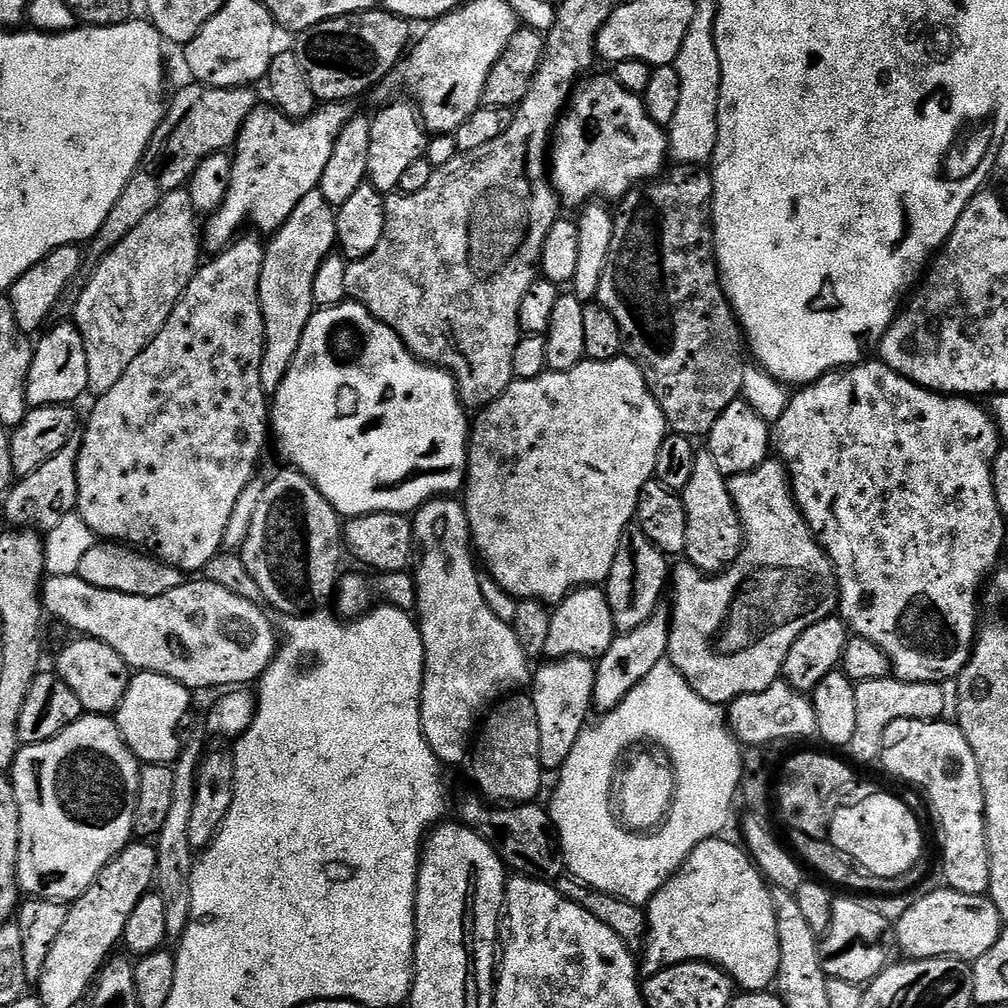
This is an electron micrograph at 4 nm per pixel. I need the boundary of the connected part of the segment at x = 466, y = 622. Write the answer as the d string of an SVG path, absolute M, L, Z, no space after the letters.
M456 498L428 500L421 508L416 509L411 521L416 584L414 612L418 617L424 643L424 685L420 695L420 721L424 741L440 759L441 765L460 764L463 760L465 763L469 759L474 733L481 717L501 698L519 693L523 689L520 687L529 683L530 658L522 650L511 624L496 617L490 610L488 601L482 596L482 590L479 589L481 573L474 559L474 545L468 531L463 503Z

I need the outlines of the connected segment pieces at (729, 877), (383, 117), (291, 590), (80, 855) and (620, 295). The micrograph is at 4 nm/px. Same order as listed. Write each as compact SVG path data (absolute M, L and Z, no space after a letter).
M713 838L700 843L688 855L680 871L673 874L648 901L648 939L642 948L645 977L675 964L703 960L722 969L733 985L744 992L763 992L775 985L776 977L780 975L780 935L772 888L747 851L739 843L731 844L724 839Z
M415 103L388 104L377 116L371 117L370 162L367 183L379 192L392 194L399 189L406 169L413 163L425 159L429 133L426 131Z
M287 470L288 472L280 472L271 481L270 479L264 485L264 493L262 494L262 502L258 502L258 510L254 510L254 522L250 522L250 534L246 534L246 542L240 545L238 555L240 560L246 566L246 570L250 574L250 578L254 578L254 582L258 586L260 596L268 599L274 607L280 612L285 612L285 617L303 616L311 614L317 610L323 609L324 604L333 599L337 590L337 583L342 576L340 570L340 552L342 553L342 517L339 512L335 512L330 506L330 502L326 502L326 498L322 498L320 491L303 476L301 472L295 470Z
M81 715L66 730L59 732L54 738L37 744L26 744L21 747L10 769L12 785L16 787L18 798L18 814L20 815L20 841L16 855L16 882L25 897L37 900L58 900L71 902L77 900L82 893L98 878L98 874L114 859L133 839L132 823L134 822L134 806L138 794L138 778L140 777L141 763L135 754L126 746L122 734L118 730L115 719L108 716Z
M681 164L673 167L673 172L647 181L635 188L624 197L622 207L625 212L615 217L614 239L610 241L610 255L606 257L606 270L602 270L602 282L598 286L596 300L603 308L614 314L618 321L618 330L622 330L624 343L623 355L633 360L640 367L646 386L651 390L653 398L658 402L662 414L666 418L669 429L677 436L689 438L707 437L708 431L718 422L719 416L730 406L730 402L741 399L742 374L746 367L746 341L736 311L724 292L720 283L720 269L716 266L716 239L712 237L712 174L707 167L695 164Z

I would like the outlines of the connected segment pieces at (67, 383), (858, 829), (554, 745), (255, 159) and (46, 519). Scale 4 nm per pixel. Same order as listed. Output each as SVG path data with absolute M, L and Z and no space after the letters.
M75 323L54 324L39 337L41 340L37 339L34 344L30 374L26 382L28 402L34 408L55 404L72 406L77 403L75 400L80 395L88 392L86 346L82 342L82 334L76 328Z
M880 790L873 791L870 798L866 798L857 804L848 804L845 808L839 808L834 814L832 824L828 828L828 836L832 844L838 846L845 854L850 854L854 862L866 866L870 874L878 878L898 878L898 874L906 874L914 865L921 863L924 852L924 832L916 821L916 816L896 796L887 796Z
M569 656L567 660L554 660L551 662L544 662L544 665L540 669L535 669L534 675L530 680L530 695L534 702L534 710L538 714L538 758L540 759L540 765L546 770L558 770L566 762L566 758L570 756L570 750L574 750L574 742L578 742L578 738L582 734L582 730L589 723L590 715L593 711L592 695L594 694L594 678L596 677L595 663L589 657L586 656Z
M324 102L311 112L304 120L291 120L282 115L275 107L257 106L246 118L240 131L240 137L234 145L232 156L232 173L230 174L230 190L220 208L207 217L208 225L202 228L202 244L209 253L223 252L232 245L232 241L241 235L243 224L256 224L255 231L260 234L275 234L278 229L294 214L294 206L306 198L306 194L317 191L320 179L330 162L330 154L334 154L334 142L342 134L346 122L354 115L353 105L348 102Z
M73 434L66 446L50 458L50 462L42 462L34 474L17 479L8 489L4 500L4 516L11 527L16 530L47 530L58 526L60 517L76 511L78 484L76 463L80 453L80 436Z

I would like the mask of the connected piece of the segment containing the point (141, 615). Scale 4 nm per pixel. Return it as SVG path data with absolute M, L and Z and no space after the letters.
M78 575L48 576L42 584L42 607L49 617L57 616L81 637L106 642L110 650L118 650L129 669L174 678L174 682L190 690L224 690L229 686L248 686L251 680L252 683L259 681L269 664L276 659L278 628L272 625L271 618L258 605L256 600L247 600L207 578L189 579L186 584L157 597L128 596L126 593L98 589Z

